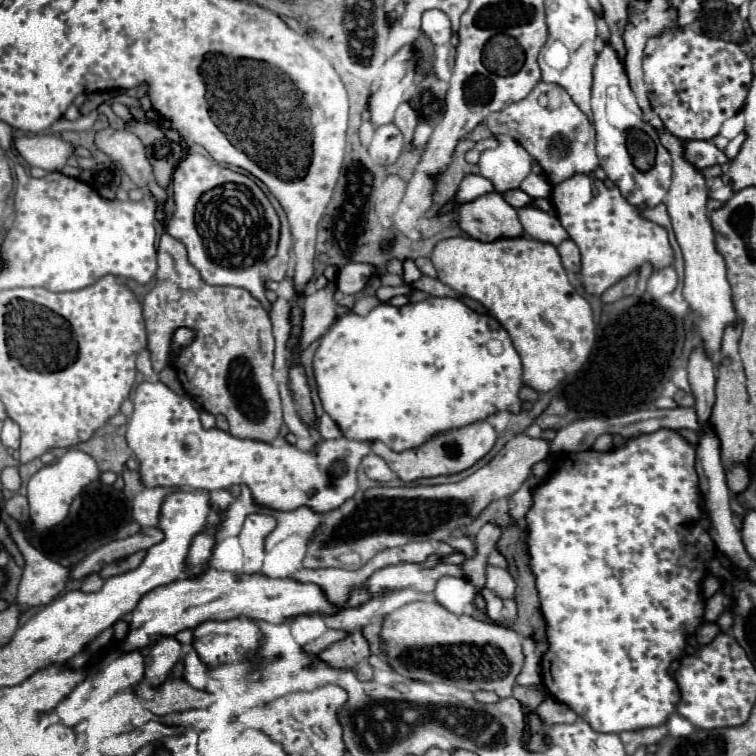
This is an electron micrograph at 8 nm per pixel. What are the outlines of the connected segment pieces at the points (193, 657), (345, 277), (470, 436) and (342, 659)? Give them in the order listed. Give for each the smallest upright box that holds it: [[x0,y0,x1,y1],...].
[[184,649,210,689],[336,263,374,295],[370,421,496,483],[318,627,370,669]]

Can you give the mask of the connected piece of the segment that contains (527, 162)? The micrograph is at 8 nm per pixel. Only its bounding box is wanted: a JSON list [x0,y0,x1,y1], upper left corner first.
[478,135,532,193]

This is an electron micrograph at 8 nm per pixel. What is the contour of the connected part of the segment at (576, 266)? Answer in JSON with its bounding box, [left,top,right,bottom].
[558,239,580,273]

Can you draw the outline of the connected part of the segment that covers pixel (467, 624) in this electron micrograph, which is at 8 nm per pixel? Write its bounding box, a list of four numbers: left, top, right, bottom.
[380,601,524,699]

